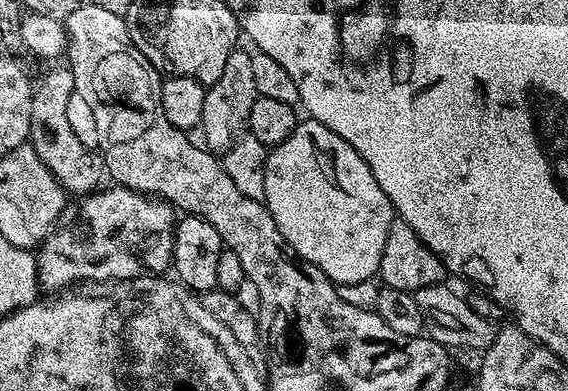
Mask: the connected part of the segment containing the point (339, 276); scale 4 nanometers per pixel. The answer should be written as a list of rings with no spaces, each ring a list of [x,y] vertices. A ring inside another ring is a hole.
[[[311,118],[299,122],[292,137],[267,154],[264,202],[286,244],[301,259],[316,265],[316,269],[323,271],[334,284],[355,283],[378,275],[384,241],[388,241],[388,229],[396,218],[395,209],[376,177],[372,177],[372,169],[368,169],[364,157],[323,123]]]

